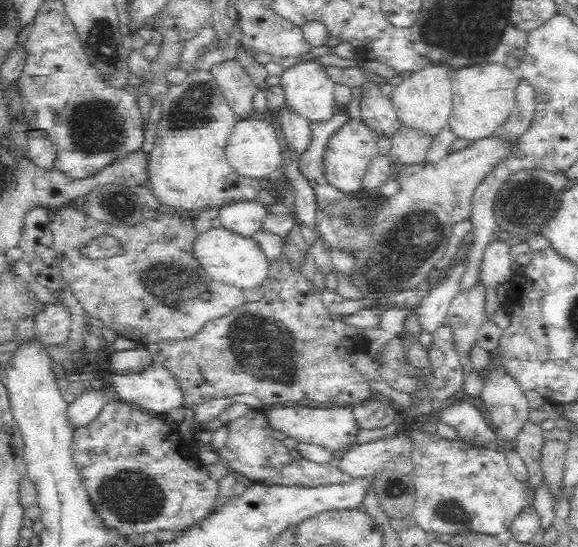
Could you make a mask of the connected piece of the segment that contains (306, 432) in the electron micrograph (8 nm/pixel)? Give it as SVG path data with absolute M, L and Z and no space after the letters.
M350 405L326 408L277 406L264 408L262 411L274 431L280 430L287 437L295 438L298 442L322 446L332 453L337 450L348 450L356 445L354 442L361 428Z

